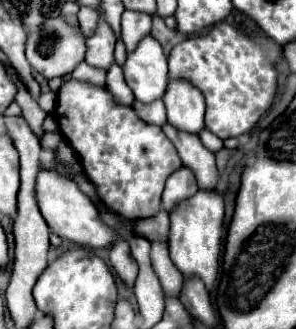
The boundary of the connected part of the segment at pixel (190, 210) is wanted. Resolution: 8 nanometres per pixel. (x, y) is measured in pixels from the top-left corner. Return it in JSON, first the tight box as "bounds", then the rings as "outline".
{"bounds":[169,190,223,288],"outline":[[[199,190],[169,212],[169,252],[173,264],[183,276],[199,276],[207,288],[213,286],[219,270],[221,238],[223,238],[223,198],[215,190]]]}

